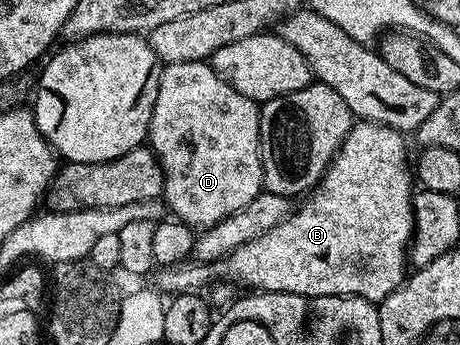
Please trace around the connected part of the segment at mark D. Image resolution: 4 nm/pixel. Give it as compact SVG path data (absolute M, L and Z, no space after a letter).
M208 61L171 62L161 70L147 142L165 173L163 201L176 221L185 222L198 231L207 230L227 216L247 208L255 196L263 193L260 115L258 103L227 84L227 80L214 72Z

